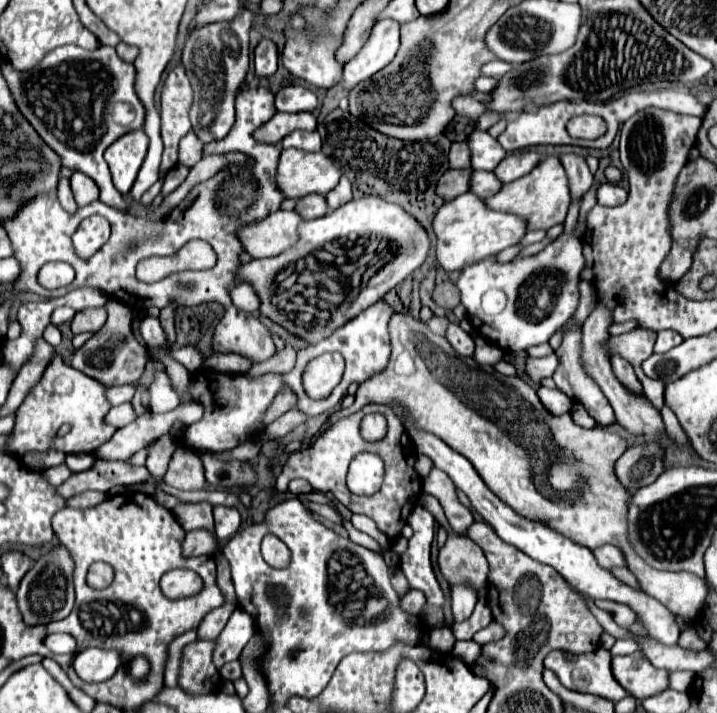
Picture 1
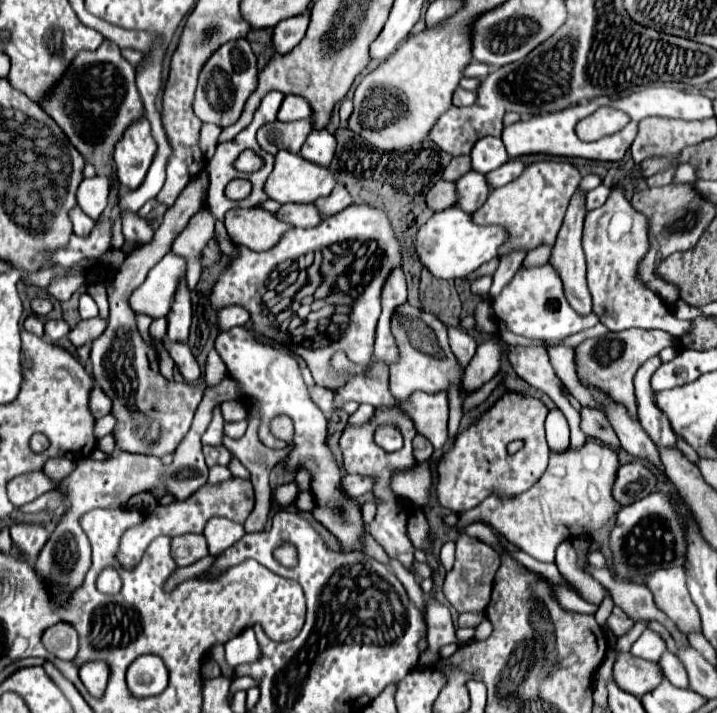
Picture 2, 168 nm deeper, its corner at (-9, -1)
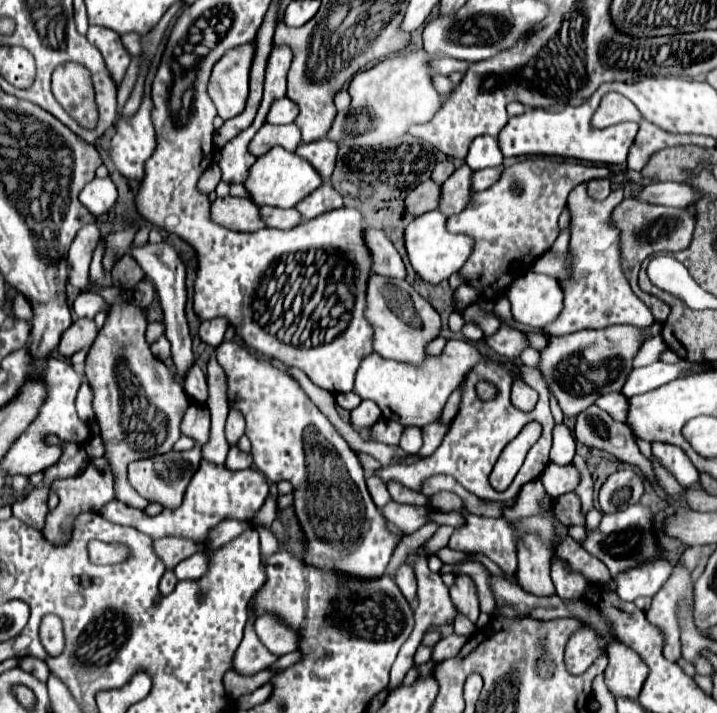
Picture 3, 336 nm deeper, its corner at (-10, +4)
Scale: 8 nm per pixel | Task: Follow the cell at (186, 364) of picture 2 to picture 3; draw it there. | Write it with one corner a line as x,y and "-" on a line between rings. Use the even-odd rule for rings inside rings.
198,366
190,368
190,372
186,376
186,382
184,382
184,390
186,390
186,394
188,394
188,398
192,402
206,404
206,400
208,400
208,384
206,384
204,372

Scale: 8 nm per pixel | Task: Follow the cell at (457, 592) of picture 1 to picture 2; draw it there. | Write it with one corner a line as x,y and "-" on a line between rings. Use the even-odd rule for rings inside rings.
479,611
461,613
461,615
459,615
459,627
477,627
483,619
485,619
485,615
479,613

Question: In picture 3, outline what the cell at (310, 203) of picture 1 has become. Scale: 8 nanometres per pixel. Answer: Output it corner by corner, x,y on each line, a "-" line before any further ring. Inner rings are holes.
264,206
260,210
260,216
262,216
262,222
264,222
266,228
280,228
280,230
288,230
288,228
292,228
292,226
302,222
298,210
294,210
294,208
282,210
282,208

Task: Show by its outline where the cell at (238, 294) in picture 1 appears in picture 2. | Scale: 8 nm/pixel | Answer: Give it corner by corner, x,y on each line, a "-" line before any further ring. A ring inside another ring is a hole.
227,305
219,311
221,331
227,331
229,327
235,327
235,325
245,325
249,319
251,319
249,311
245,307
239,307
239,305

